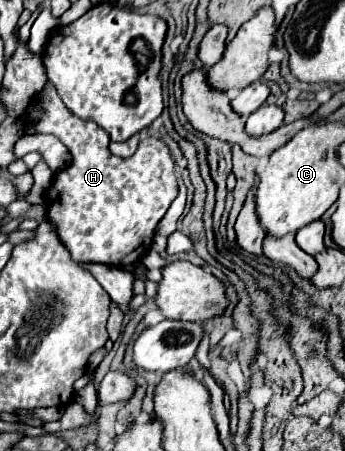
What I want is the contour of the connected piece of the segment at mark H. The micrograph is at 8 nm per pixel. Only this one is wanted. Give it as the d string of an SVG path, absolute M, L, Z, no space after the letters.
M47 83L41 95L29 105L27 113L21 121L33 123L39 133L51 133L61 139L61 143L73 155L73 163L53 175L53 183L49 189L49 203L47 203L47 219L55 223L59 239L71 251L71 257L81 263L105 263L105 265L121 265L121 267L135 267L141 259L149 253L155 227L167 213L169 205L175 201L179 187L177 187L177 165L175 159L163 139L150 136L139 143L135 155L121 159L109 153L109 135L99 129L93 121L83 121L75 117L59 99L55 87Z

